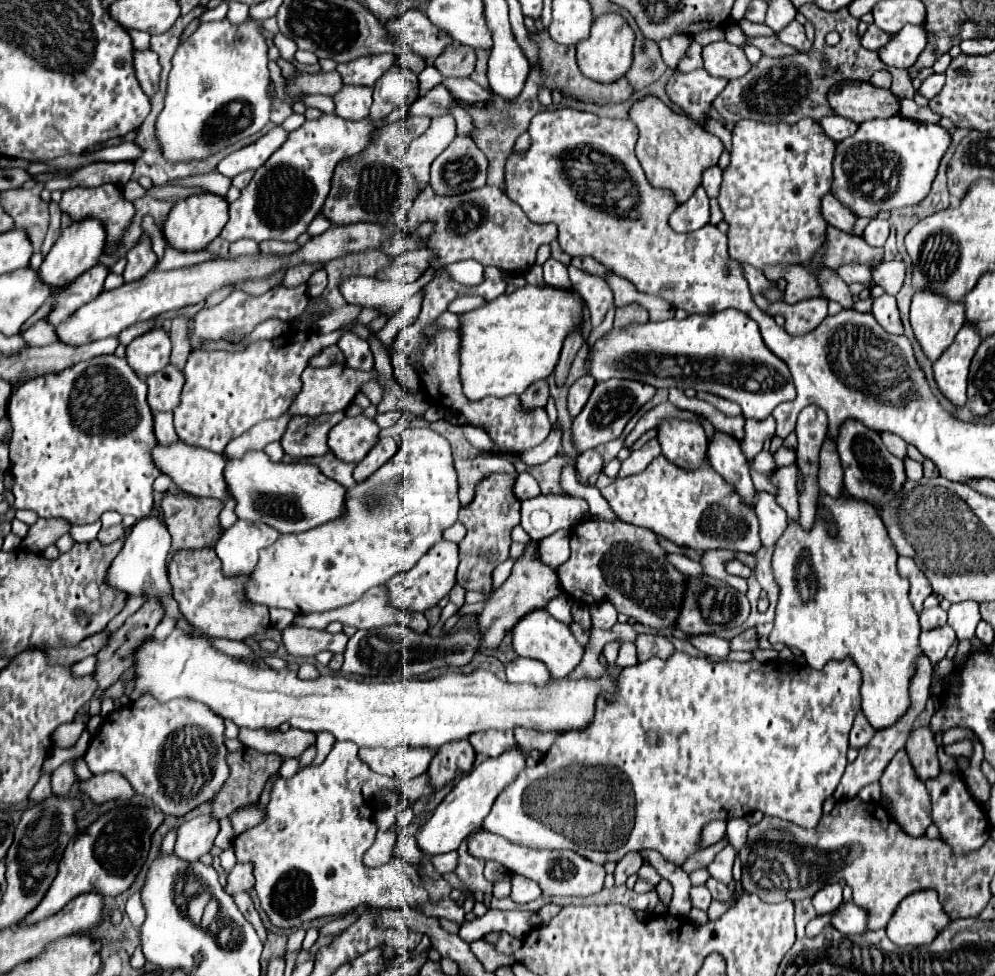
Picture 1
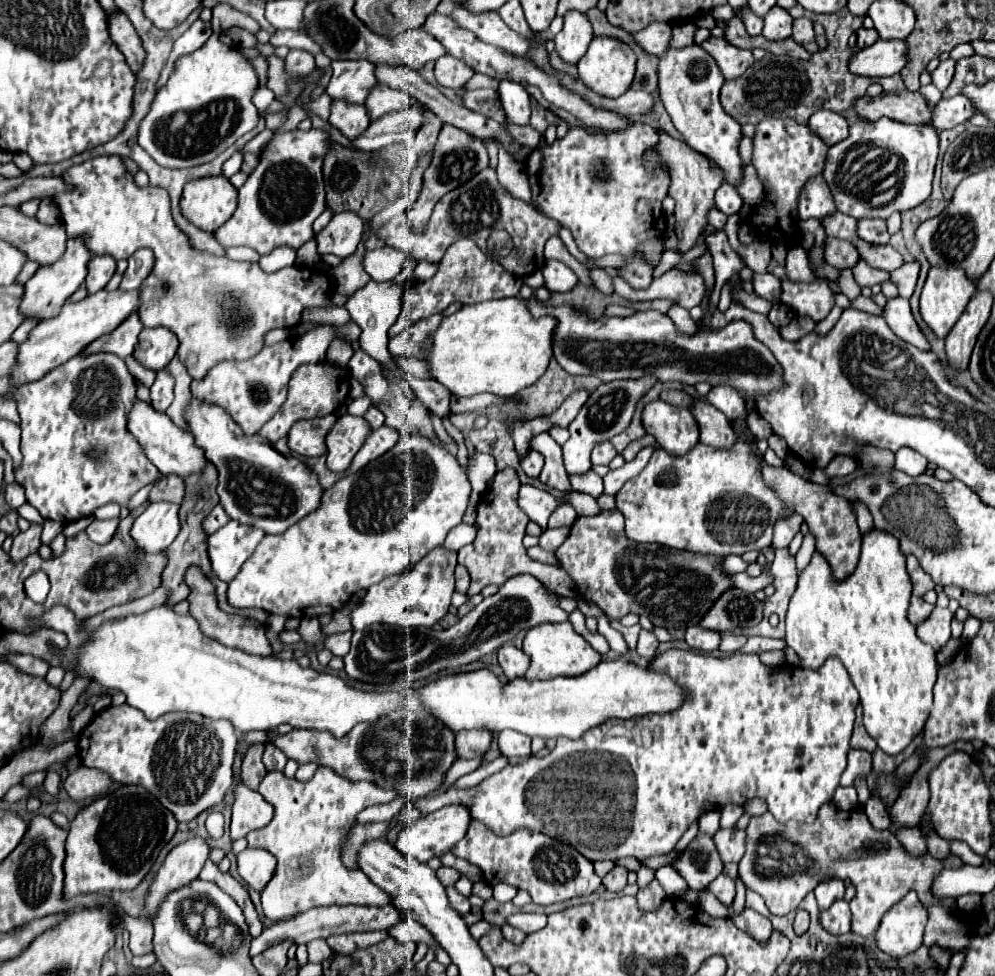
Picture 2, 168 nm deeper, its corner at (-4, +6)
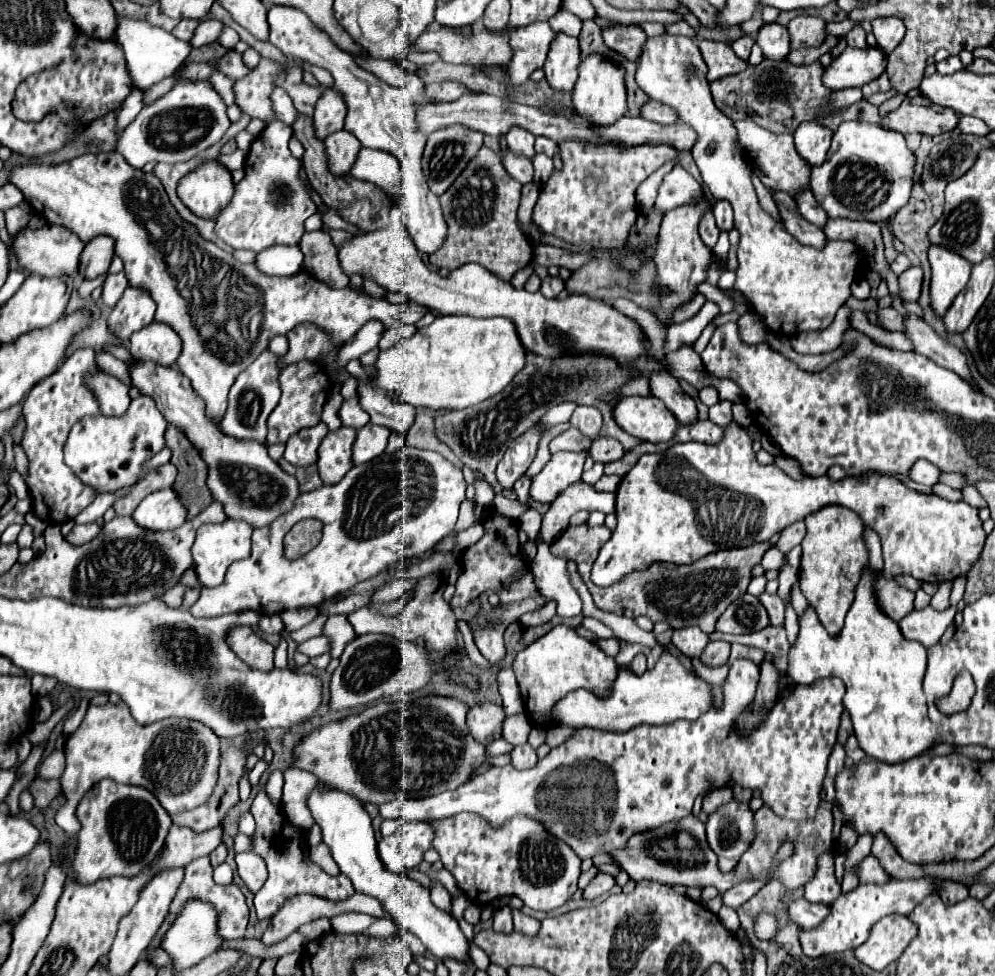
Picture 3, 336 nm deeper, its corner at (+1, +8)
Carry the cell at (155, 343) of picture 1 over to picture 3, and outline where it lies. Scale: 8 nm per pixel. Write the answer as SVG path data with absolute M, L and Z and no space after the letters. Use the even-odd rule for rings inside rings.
M153 321L131 337L131 355L139 361L153 361L171 367L181 353L179 335L165 323Z

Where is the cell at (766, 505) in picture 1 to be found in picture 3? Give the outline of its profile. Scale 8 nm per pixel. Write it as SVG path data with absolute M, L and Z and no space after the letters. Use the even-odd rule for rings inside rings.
M797 521L797 523L793 523L781 531L781 539L775 543L775 547L781 553L789 553L795 545L799 545L803 541L803 537L805 537L805 523Z

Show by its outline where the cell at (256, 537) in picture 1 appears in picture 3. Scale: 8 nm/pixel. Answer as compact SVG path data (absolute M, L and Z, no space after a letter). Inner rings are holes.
M225 519L219 525L209 523L209 525L199 527L191 553L193 553L197 577L205 587L217 587L219 583L223 583L227 567L233 561L241 561L241 559L249 557L249 553L251 553L251 533L253 533L253 527L249 523L235 521L235 519Z

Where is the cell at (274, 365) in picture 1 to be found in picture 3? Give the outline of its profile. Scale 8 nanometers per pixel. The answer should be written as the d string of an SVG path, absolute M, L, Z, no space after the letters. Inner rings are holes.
M265 349L253 365L249 365L241 375L237 375L231 391L229 391L229 405L221 419L221 429L237 439L257 439L259 443L265 443L267 435L267 417L279 403L279 377L281 373L281 357L273 351Z

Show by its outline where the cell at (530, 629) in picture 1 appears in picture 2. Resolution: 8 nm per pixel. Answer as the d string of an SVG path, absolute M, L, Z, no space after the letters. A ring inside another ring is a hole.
M568 621L566 623L544 623L544 625L530 629L524 639L522 651L526 651L526 655L530 657L530 667L524 675L524 679L528 681L534 681L534 679L546 681L554 677L578 677L602 661L602 655L594 651L590 643L586 643L586 639L578 635Z

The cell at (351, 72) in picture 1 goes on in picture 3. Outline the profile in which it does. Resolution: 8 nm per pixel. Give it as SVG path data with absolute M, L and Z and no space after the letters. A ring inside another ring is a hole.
M333 87L325 89L315 105L315 115L313 115L313 125L315 125L317 137L325 139L329 133L339 131L345 121L345 111L347 111L345 99L341 101L341 95L337 95L337 91L333 91Z

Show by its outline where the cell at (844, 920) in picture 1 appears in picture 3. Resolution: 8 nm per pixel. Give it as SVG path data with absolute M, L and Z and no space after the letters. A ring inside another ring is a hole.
M807 899L789 901L787 909L789 909L789 917L797 921L805 931L817 927L817 923L821 923L821 919L829 915L829 905L813 905Z

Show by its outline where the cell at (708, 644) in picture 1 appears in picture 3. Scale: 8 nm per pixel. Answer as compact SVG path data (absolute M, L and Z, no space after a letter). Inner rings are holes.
M683 627L673 633L671 641L687 657L699 657L709 643L709 635L705 635L699 627Z

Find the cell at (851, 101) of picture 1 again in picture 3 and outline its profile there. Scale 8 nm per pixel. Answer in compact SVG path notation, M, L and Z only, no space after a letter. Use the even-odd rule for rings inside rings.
M915 95L907 97L895 111L889 111L885 115L885 127L899 133L939 135L957 127L955 115L957 113L935 105L931 99Z

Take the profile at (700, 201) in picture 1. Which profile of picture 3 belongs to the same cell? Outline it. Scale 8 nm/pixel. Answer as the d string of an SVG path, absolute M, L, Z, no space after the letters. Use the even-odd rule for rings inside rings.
M722 231L719 234L719 238L715 247L712 249L712 253L715 254L720 263L727 264L729 249L730 242L728 238L728 232Z

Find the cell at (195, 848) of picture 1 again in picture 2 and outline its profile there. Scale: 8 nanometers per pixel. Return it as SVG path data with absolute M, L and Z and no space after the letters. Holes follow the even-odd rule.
M194 837L194 839L174 847L168 853L164 865L160 867L156 879L152 881L152 885L148 889L148 897L144 903L146 913L142 913L142 915L148 915L150 919L154 919L160 903L166 899L168 893L188 885L190 881L194 881L198 877L208 855L210 855L210 847L200 837Z

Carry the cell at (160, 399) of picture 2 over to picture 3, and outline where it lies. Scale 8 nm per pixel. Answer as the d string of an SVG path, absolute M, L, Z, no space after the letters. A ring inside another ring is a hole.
M141 395L133 399L129 411L115 421L113 417L99 415L83 417L79 423L75 423L65 443L65 463L83 483L99 489L99 493L117 491L125 485L135 483L143 461L165 447L165 429L167 421L157 409L155 399Z

